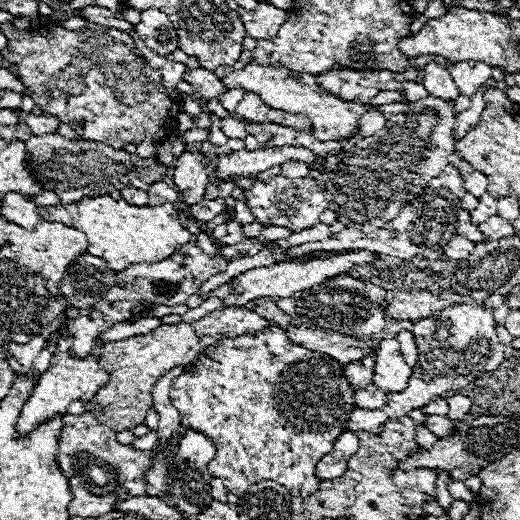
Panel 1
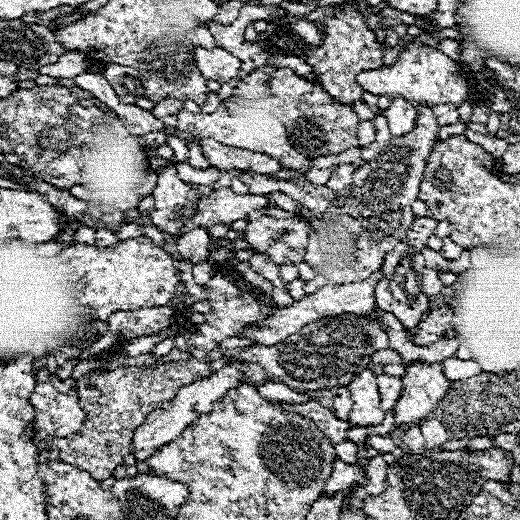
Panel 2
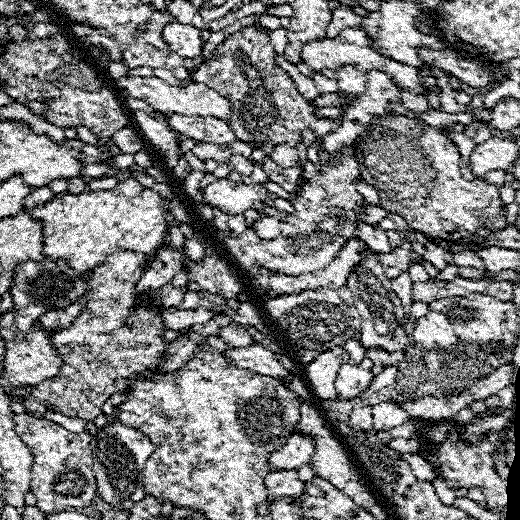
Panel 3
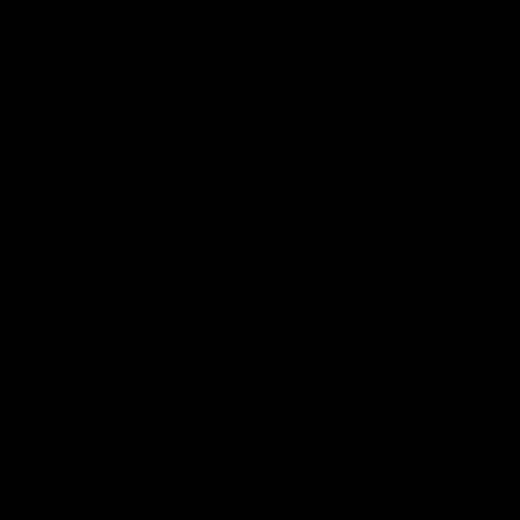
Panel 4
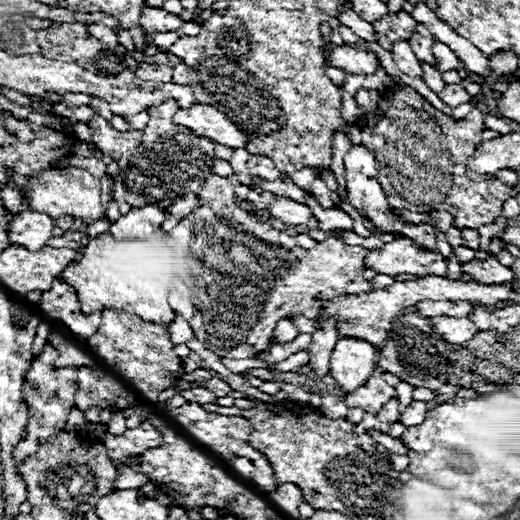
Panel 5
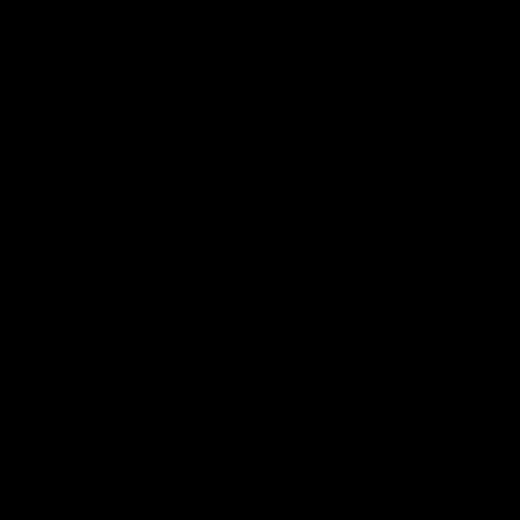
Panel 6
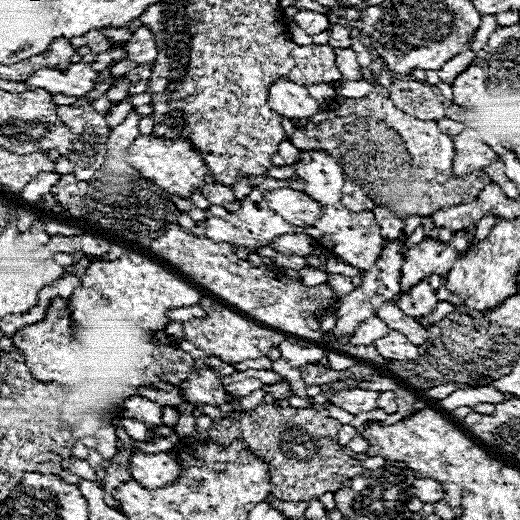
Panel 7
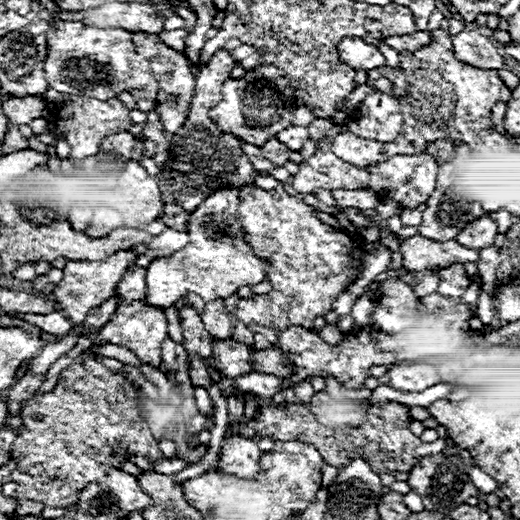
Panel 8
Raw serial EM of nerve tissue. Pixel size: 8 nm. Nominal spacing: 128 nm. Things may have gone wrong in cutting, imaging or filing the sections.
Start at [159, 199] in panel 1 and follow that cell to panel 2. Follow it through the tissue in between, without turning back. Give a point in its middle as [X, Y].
[129, 231]

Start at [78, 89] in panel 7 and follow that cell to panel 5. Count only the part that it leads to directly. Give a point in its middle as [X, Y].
[155, 20]

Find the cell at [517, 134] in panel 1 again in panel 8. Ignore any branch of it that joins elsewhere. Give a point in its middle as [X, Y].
[430, 83]

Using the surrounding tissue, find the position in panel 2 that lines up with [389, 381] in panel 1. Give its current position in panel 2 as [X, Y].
[365, 424]

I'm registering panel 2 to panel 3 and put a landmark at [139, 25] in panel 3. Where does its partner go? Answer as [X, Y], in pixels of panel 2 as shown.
[160, 51]

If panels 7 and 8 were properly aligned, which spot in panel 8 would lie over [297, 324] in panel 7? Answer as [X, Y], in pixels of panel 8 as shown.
[357, 273]

